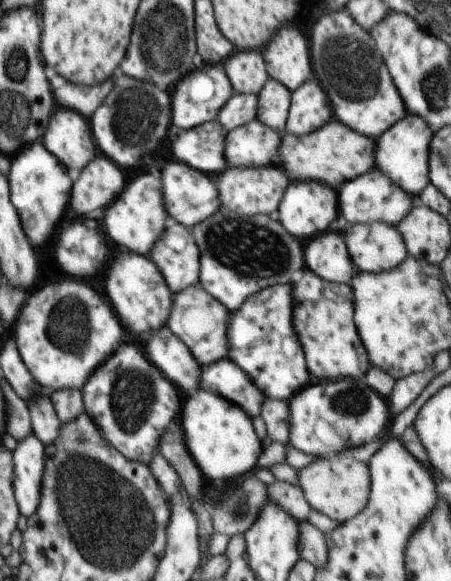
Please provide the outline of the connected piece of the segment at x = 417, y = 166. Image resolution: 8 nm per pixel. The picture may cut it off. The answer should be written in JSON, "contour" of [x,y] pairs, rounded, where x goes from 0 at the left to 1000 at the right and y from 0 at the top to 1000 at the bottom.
{"contour":[[[902,194],[898,203],[882,207],[834,239],[831,291],[840,293],[845,299],[863,303],[867,313],[880,317],[894,330],[925,341],[927,334],[956,313],[951,310],[956,234],[965,234],[965,227],[947,217],[947,210],[938,203]]]}

